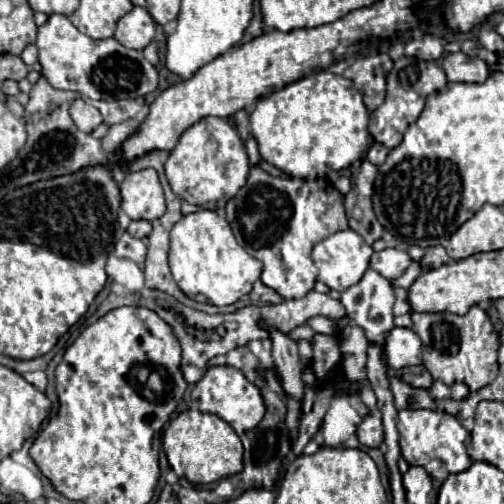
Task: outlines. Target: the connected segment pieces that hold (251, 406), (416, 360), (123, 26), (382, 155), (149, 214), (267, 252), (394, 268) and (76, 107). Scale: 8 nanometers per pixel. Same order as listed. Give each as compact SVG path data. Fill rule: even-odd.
M209 366L205 376L191 390L191 408L201 412L211 412L223 418L237 434L255 428L265 414L265 404L259 390L235 368L229 366Z
M393 328L385 338L387 366L393 370L421 364L421 340L411 328Z
M135 6L117 22L113 38L127 48L143 50L155 38L155 22L145 8Z
M371 144L371 148L369 148L369 152L367 152L367 160L371 162L371 164L375 164L375 166L381 166L383 162L385 162L385 158L387 158L387 154L389 154L389 150L385 148L385 146L381 146L381 144Z
M153 168L129 172L121 182L121 210L131 220L157 220L165 214L165 196Z
M253 166L247 184L231 202L227 202L227 222L237 242L253 258L263 262L261 282L283 298L301 298L313 290L317 280L317 268L311 260L313 246L327 236L349 228L343 194L327 181L275 178L259 166Z
M385 248L381 252L373 252L373 256L369 260L369 268L379 272L381 276L385 276L387 280L395 280L409 268L411 262L413 260L409 258L409 254L405 250Z
M77 98L77 100L71 102L69 114L71 114L75 126L77 126L81 132L91 132L91 130L95 130L95 128L103 122L99 110L97 110L95 106L91 106L91 104L89 104L87 100L83 100L83 98Z

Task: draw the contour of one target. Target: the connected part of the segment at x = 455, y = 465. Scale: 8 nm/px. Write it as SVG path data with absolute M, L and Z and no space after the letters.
M399 410L397 430L403 458L411 466L423 466L431 478L439 478L443 482L449 474L463 472L471 466L471 458L467 454L469 434L461 426L461 422L451 414L437 410Z

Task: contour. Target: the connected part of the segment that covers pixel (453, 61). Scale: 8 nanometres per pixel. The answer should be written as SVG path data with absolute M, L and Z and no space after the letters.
M463 52L447 54L443 60L443 70L449 82L481 82L489 76L491 68L485 60L477 56L467 56Z

